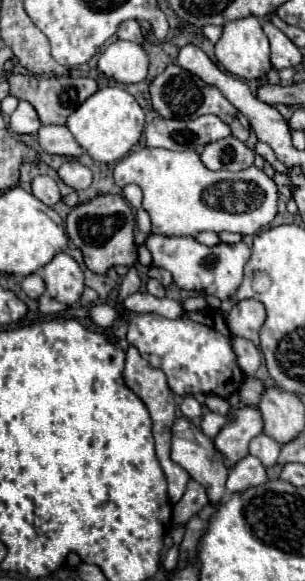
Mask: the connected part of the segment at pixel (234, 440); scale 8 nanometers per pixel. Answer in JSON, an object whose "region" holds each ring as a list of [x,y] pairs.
{"region":[[[244,407],[230,411],[230,423],[216,435],[214,443],[224,453],[226,465],[232,467],[248,455],[248,443],[262,433],[260,409]]]}

